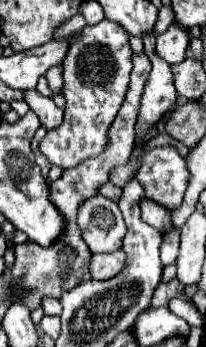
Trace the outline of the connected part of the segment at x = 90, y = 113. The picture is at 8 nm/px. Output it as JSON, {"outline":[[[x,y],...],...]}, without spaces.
{"outline":[[[110,20],[86,26],[84,34],[70,44],[62,68],[62,94],[66,98],[64,120],[40,140],[40,152],[50,160],[50,164],[66,170],[102,154],[108,144],[108,128],[124,102],[132,72],[132,50],[126,30]]]}

